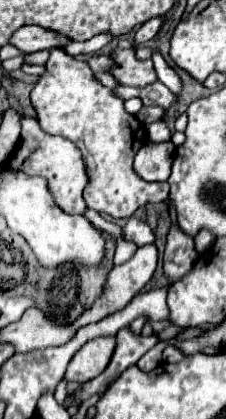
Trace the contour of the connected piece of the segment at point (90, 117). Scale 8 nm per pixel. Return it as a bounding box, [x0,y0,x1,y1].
[32,48,168,218]

